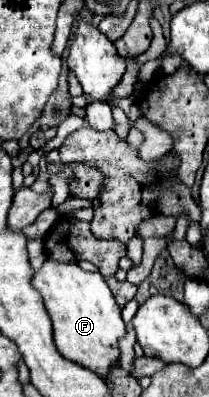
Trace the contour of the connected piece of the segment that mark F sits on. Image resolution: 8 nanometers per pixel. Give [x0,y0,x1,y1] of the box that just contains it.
[32,260,126,378]

